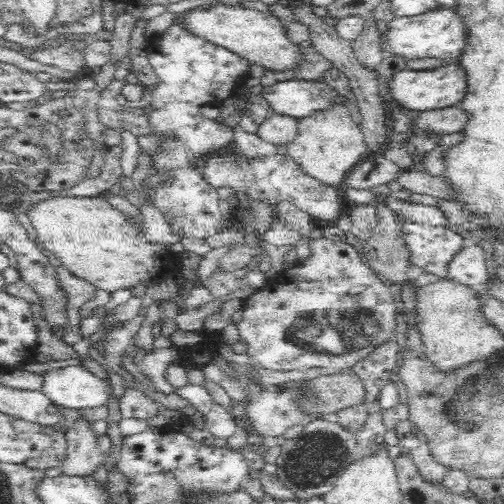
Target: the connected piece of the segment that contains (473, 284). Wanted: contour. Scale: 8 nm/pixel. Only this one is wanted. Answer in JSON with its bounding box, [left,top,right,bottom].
[448,245,491,289]

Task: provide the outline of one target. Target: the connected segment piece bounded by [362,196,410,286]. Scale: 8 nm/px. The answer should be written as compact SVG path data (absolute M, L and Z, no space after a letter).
M379 196L379 226L374 228L372 237L362 243L368 266L381 280L388 284L406 285L410 262L404 241L405 224L398 221L398 214L393 213L381 202L386 196Z

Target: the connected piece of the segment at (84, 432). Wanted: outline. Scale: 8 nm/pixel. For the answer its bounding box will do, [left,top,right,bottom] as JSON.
[59,420,104,478]

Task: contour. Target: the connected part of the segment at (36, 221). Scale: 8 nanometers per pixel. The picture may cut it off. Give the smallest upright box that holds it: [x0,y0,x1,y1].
[25,196,182,293]

